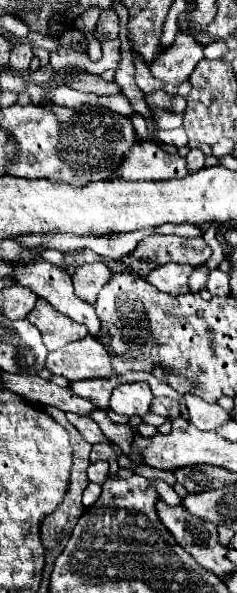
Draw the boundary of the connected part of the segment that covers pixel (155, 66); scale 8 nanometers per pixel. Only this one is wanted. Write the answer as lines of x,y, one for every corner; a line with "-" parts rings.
176,34
172,46
162,50
150,64
150,72
154,78
162,80
162,90
170,96
176,96
178,86
188,80
196,64
204,58
202,46
194,40
192,34

